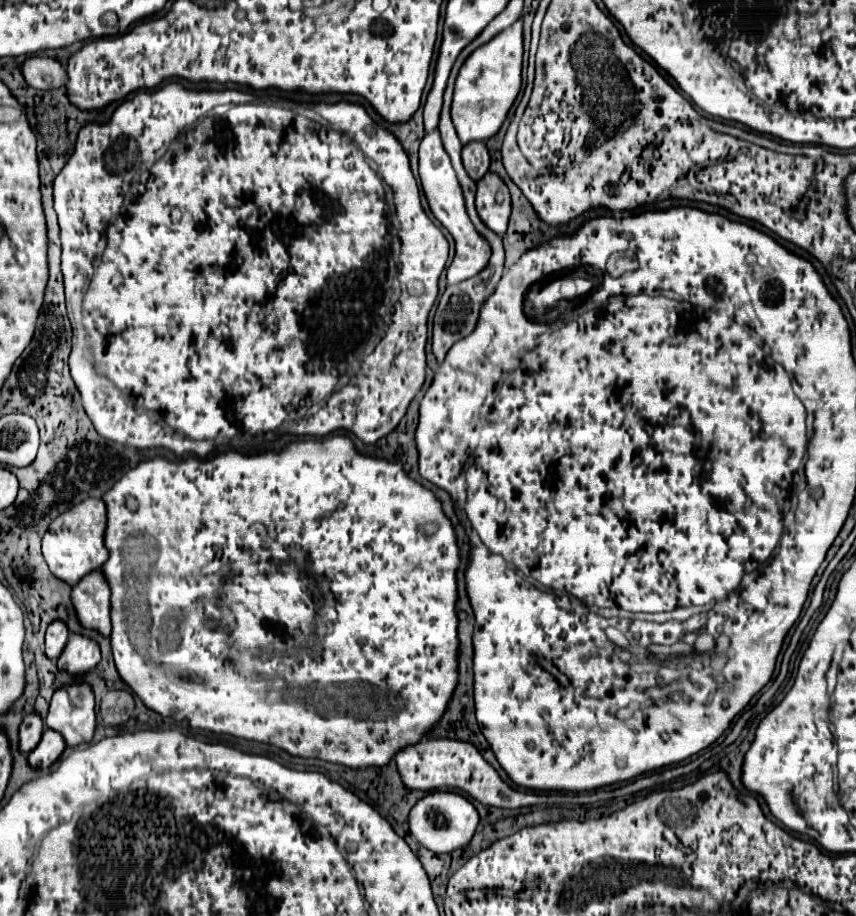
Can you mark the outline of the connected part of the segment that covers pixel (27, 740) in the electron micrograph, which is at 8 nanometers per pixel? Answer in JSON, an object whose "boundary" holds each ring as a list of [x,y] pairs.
{"boundary":[[[31,712],[23,718],[21,722],[21,730],[19,730],[19,750],[23,754],[27,754],[33,746],[39,744],[43,734],[43,720],[37,712]]]}

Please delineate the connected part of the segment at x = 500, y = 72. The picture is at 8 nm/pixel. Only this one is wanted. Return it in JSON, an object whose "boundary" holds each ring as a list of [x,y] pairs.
{"boundary":[[[523,20],[499,32],[493,40],[477,48],[461,66],[455,92],[451,118],[457,128],[461,144],[469,140],[487,140],[497,134],[509,108],[513,106],[521,88],[521,62],[523,62]]]}

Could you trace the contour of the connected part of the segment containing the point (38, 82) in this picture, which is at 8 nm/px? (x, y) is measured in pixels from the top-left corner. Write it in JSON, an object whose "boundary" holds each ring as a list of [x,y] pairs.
{"boundary":[[[31,56],[23,62],[23,76],[31,88],[55,90],[67,84],[67,72],[63,64],[47,56]]]}

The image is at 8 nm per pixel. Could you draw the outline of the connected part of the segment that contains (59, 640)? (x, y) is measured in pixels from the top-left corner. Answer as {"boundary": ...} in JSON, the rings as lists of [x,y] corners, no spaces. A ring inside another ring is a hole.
{"boundary":[[[53,620],[49,626],[47,626],[47,636],[45,636],[45,654],[49,658],[57,658],[67,642],[67,636],[69,636],[69,628],[65,622],[61,620]]]}

